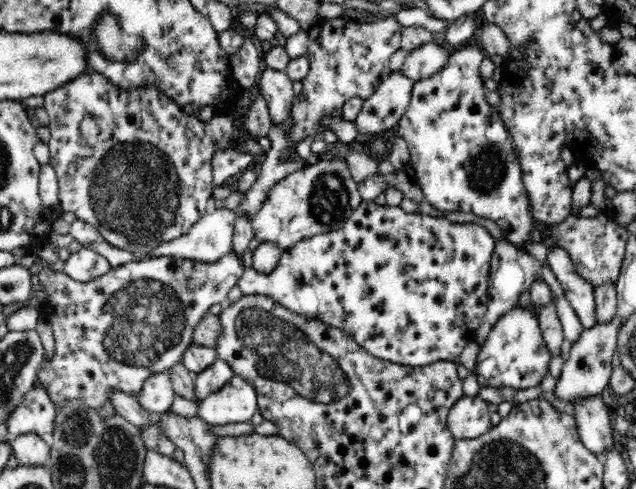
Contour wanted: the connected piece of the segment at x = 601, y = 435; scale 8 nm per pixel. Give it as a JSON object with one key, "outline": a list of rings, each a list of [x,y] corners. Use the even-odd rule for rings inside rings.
{"outline":[[[601,395],[579,401],[571,412],[576,419],[581,443],[598,458],[607,457],[617,440]]]}

